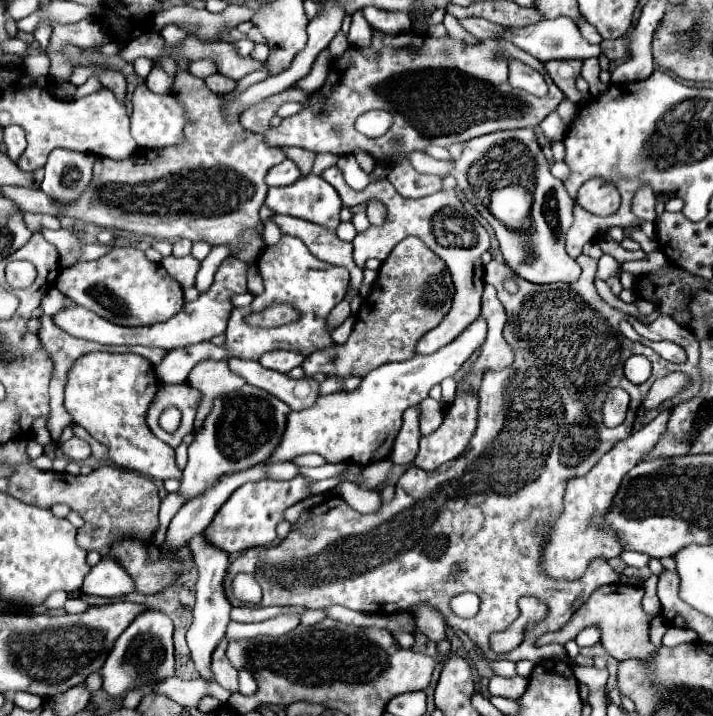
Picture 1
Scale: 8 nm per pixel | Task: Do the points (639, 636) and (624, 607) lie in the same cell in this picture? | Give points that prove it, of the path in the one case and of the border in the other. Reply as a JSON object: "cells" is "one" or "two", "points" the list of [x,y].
{"cells":"one","points":[[631,621]]}

